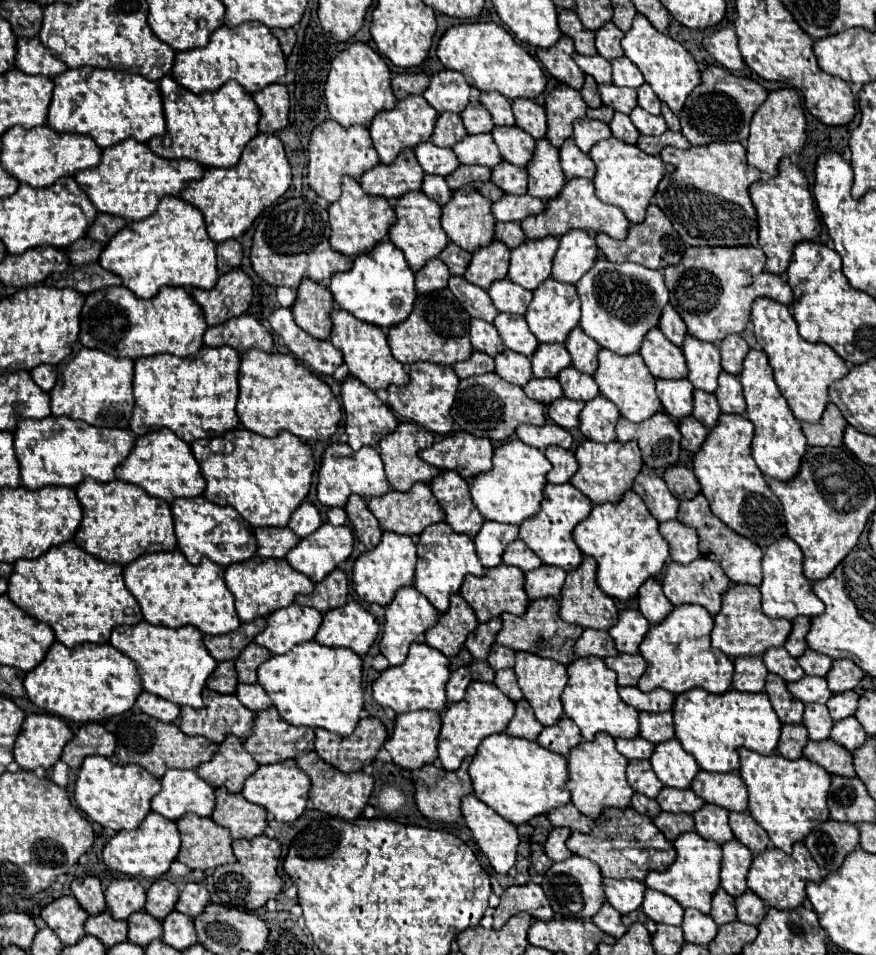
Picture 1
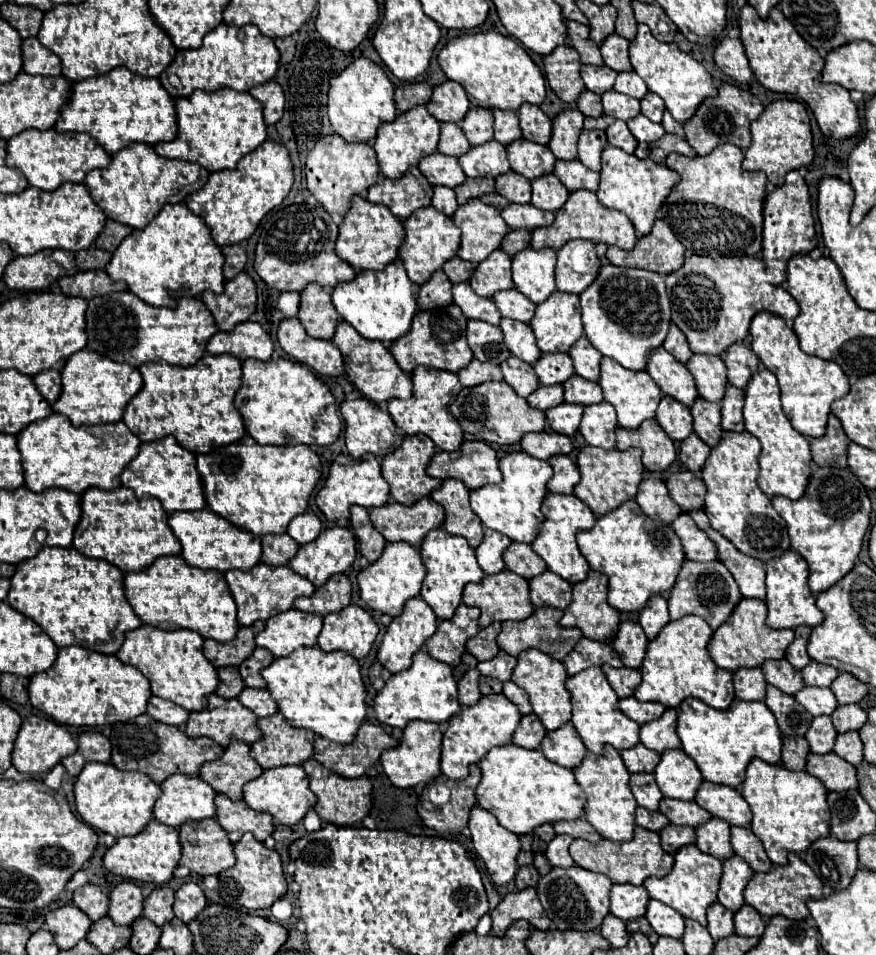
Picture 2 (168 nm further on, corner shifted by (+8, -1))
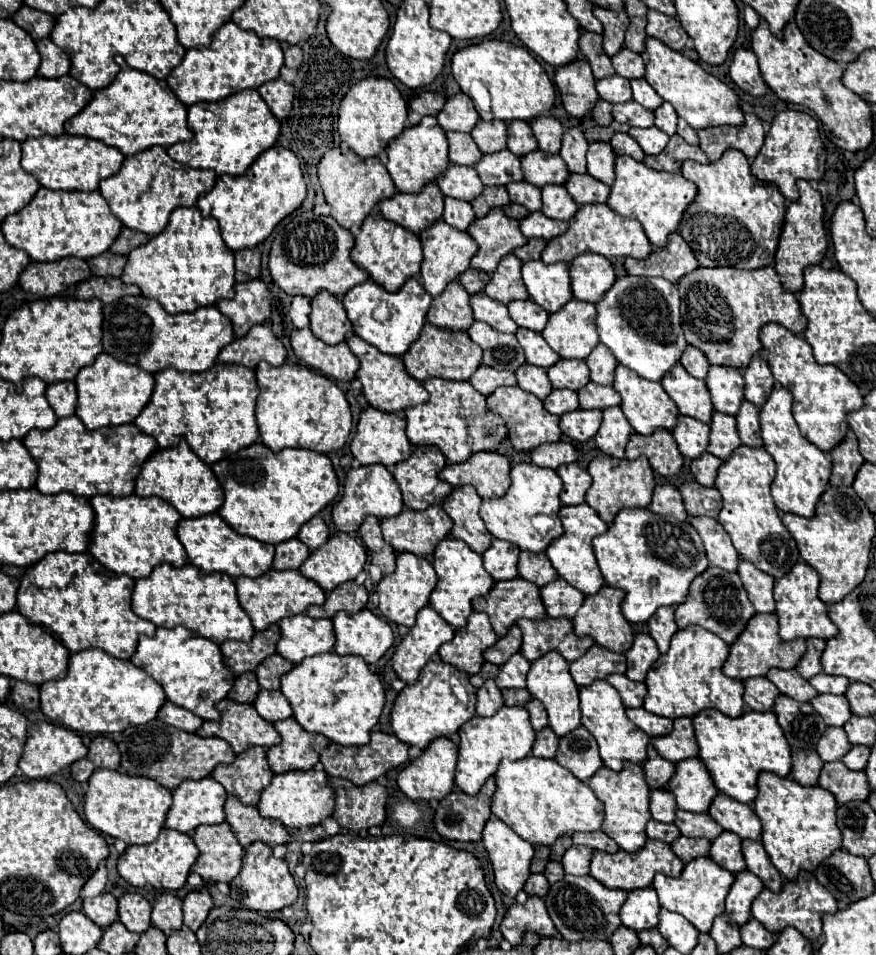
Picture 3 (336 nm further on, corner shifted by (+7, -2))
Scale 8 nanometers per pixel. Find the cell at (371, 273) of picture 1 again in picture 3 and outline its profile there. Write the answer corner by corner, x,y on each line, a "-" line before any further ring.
409,279
397,293
385,291
375,281
365,281
357,287
353,287
345,299
343,305
347,309
347,315
353,323
355,335
359,335
363,341
377,347
381,353
401,357
409,351
411,343
415,343
421,335
423,325
427,323
427,311
431,305
431,295
421,287
417,279

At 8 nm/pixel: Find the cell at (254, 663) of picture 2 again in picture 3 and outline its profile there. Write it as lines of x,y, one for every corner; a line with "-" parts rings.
269,655
269,659
265,659
257,669
257,679
261,689
269,689
269,691
277,691
281,689
281,675
289,673
293,667
293,663
289,663
287,659
283,659
281,655

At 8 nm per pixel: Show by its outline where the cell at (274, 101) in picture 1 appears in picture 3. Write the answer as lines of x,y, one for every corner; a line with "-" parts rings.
273,79
261,85
259,93
277,119
287,119
293,107
293,85
285,83
283,79

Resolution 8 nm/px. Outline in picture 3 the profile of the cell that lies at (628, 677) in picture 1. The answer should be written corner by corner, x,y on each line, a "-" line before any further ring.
609,675
607,679
621,695
625,707
643,707
643,699
645,699
645,683
635,683
631,679
627,679
625,675

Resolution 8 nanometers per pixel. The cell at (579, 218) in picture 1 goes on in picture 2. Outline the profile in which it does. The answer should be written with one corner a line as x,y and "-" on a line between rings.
576,190
570,192
566,206
562,206
560,210
554,212
554,222
552,226
542,226
540,230
532,232
532,242
530,246
540,250
540,248
554,248
560,250
568,240
574,238
584,238
584,240
592,240
592,242
604,242
604,244
614,244
618,248
624,250
632,250
636,244
636,230
632,226
632,222
622,214
616,212
614,208
606,208
598,202
594,192
586,192
586,190

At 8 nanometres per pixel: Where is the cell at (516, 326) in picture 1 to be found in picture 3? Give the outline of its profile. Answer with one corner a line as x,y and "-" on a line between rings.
519,329
515,335
517,335
517,339
525,351
525,357
531,365
549,369
559,361
559,355
547,345
547,341
541,337
541,333
535,333
529,329

